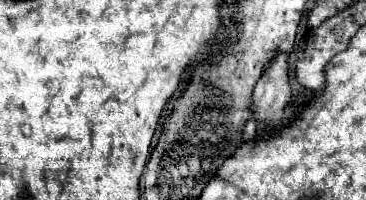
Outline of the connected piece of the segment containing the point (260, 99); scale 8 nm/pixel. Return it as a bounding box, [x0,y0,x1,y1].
[253,53,291,128]

